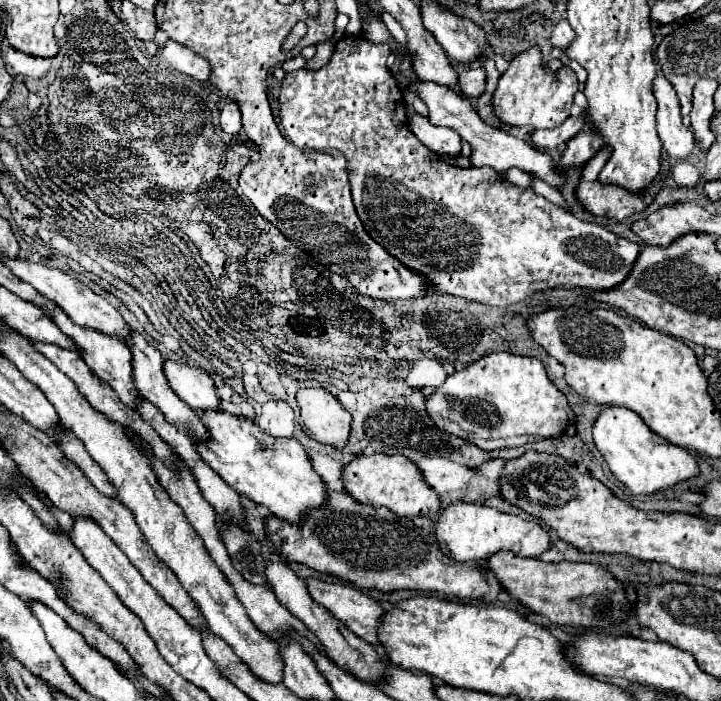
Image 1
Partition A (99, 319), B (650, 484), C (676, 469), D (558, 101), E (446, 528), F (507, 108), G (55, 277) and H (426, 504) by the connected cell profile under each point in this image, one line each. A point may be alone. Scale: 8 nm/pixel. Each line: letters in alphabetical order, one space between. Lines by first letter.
A G
B C
D F
E
H

